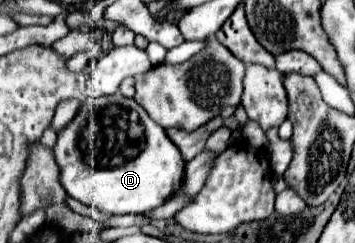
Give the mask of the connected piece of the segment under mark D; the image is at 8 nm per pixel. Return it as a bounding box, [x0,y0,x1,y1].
[54,94,184,214]

